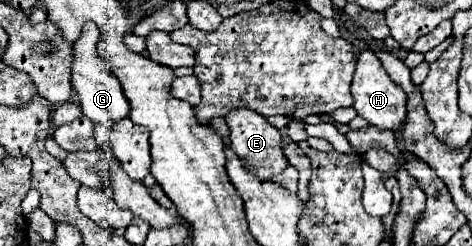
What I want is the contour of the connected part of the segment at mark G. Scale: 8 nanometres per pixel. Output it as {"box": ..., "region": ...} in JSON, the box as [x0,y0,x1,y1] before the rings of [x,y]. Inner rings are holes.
{"box":[71,22,129,122],"region":[[[85,22],[81,36],[73,44],[73,64],[71,64],[71,86],[75,88],[79,96],[79,104],[83,114],[91,122],[119,122],[129,116],[129,104],[123,94],[123,88],[115,74],[107,68],[105,60],[97,54],[97,44],[99,40],[99,28],[93,22]]]}

